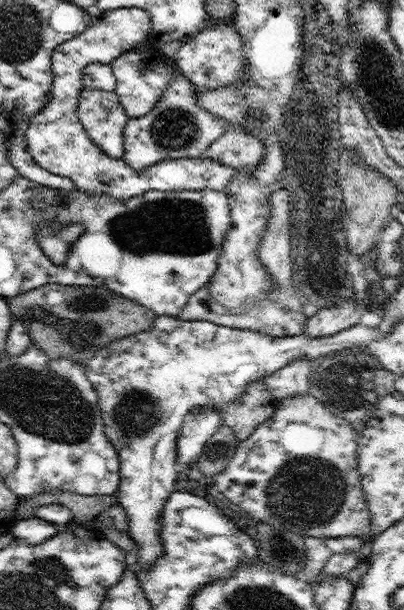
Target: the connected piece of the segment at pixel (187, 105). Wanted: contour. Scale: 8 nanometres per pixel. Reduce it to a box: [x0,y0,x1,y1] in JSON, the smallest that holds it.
[123,55,227,173]

